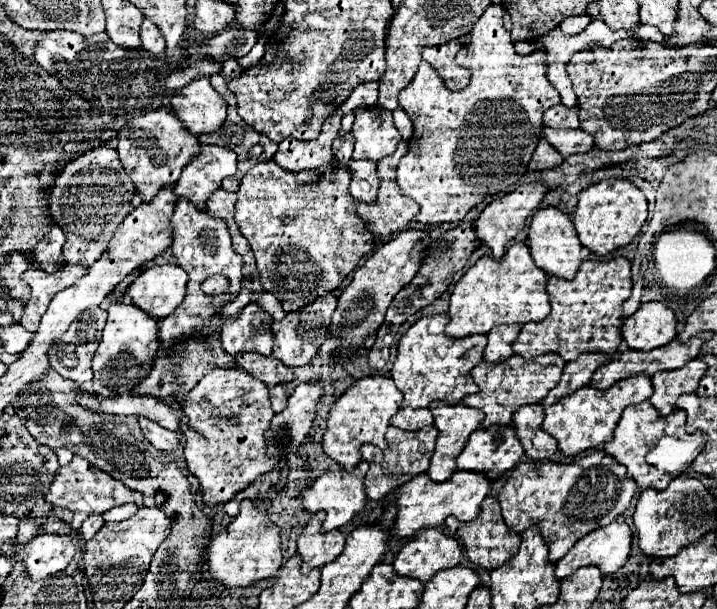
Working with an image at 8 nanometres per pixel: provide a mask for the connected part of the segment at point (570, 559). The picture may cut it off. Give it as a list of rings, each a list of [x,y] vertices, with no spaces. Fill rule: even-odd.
[[[611,522],[583,536],[557,564],[555,578],[563,580],[583,566],[597,566],[603,576],[619,570],[631,550],[631,530],[625,522]]]

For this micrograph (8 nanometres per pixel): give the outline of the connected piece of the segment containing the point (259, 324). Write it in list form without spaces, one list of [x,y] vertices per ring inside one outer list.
[[[247,304],[237,318],[225,322],[221,332],[223,350],[231,356],[237,352],[257,352],[269,356],[273,348],[271,322],[273,318],[259,304]]]

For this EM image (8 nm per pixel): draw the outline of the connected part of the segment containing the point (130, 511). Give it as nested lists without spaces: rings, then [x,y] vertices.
[[[135,504],[111,508],[109,512],[103,514],[103,520],[105,520],[105,522],[123,522],[123,520],[127,520],[129,516],[133,516],[135,512],[137,512],[137,506],[135,506]]]

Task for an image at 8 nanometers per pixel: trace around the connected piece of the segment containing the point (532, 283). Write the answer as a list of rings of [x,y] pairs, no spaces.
[[[523,242],[509,246],[501,260],[483,256],[453,288],[445,334],[449,338],[465,338],[471,334],[489,334],[489,330],[499,324],[541,322],[551,310],[545,286],[547,274],[535,266],[529,248]]]

